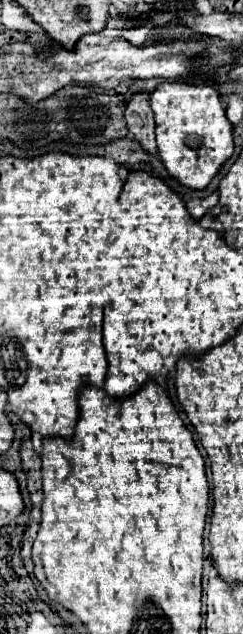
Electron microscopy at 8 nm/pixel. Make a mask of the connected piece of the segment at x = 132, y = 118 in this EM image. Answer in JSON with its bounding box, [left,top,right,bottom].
[125,93,157,155]

